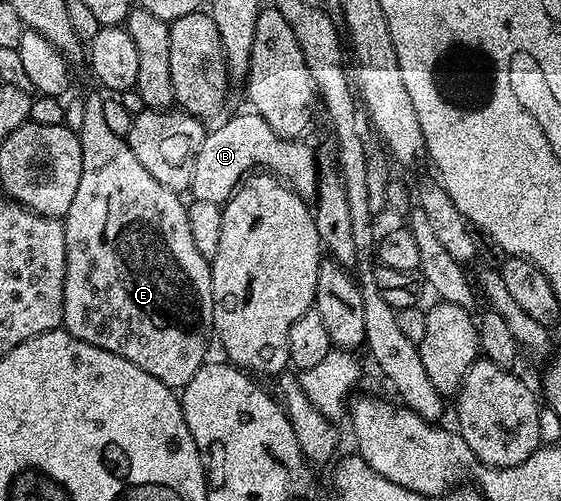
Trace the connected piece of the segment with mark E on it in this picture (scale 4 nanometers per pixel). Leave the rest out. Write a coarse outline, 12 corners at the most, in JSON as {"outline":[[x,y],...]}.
{"outline":[[84,100],[63,331],[182,390],[214,336],[188,204]]}

